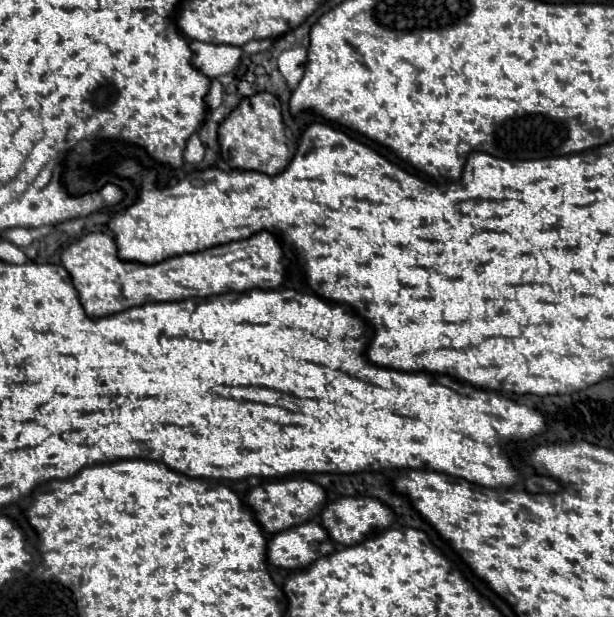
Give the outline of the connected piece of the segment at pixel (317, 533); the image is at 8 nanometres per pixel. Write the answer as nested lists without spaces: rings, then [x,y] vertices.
[[[309,520],[271,536],[267,540],[267,562],[285,570],[307,568],[307,564],[313,564],[319,556],[327,556],[333,550],[335,544],[325,528]]]

